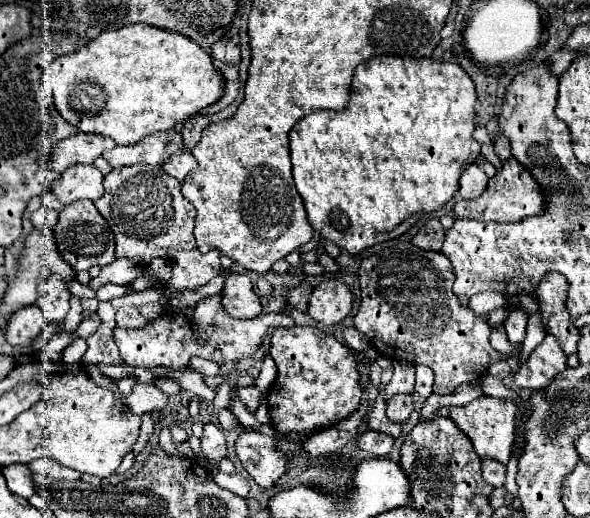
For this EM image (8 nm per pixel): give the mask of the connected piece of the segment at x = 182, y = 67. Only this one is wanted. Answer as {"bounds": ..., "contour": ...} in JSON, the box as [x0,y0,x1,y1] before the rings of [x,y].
{"bounds":[46,24,222,146],"contour":[[[132,24],[120,30],[102,32],[82,50],[54,60],[46,74],[46,82],[54,90],[54,106],[64,120],[82,132],[110,136],[116,144],[130,146],[150,134],[172,130],[178,122],[184,122],[222,98],[222,74],[218,74],[214,58],[192,42],[192,38],[150,24]]]}

